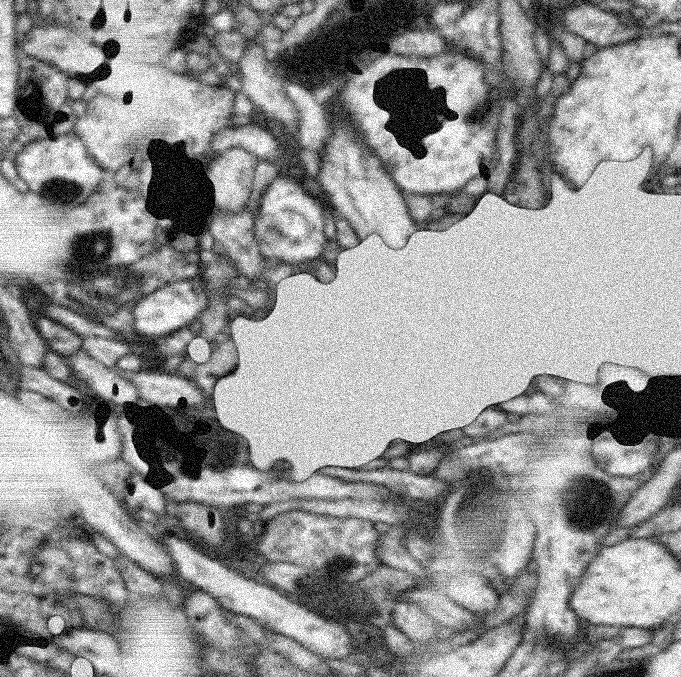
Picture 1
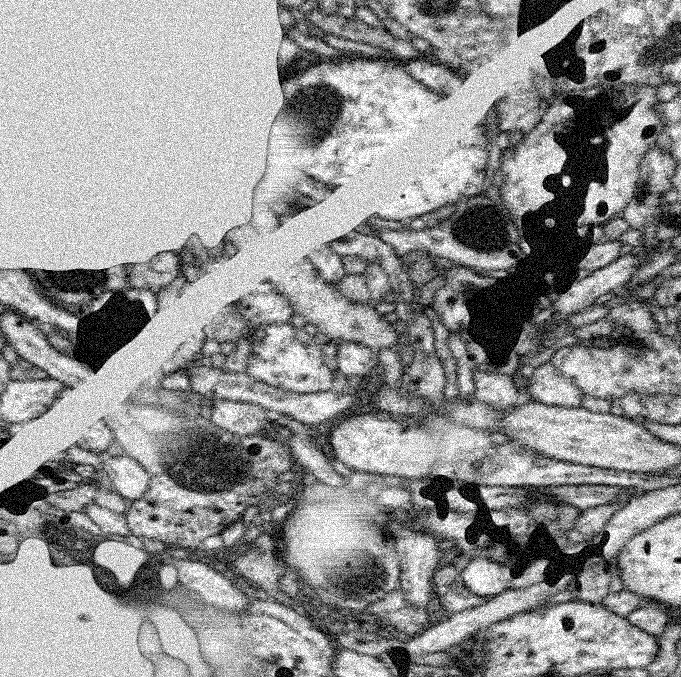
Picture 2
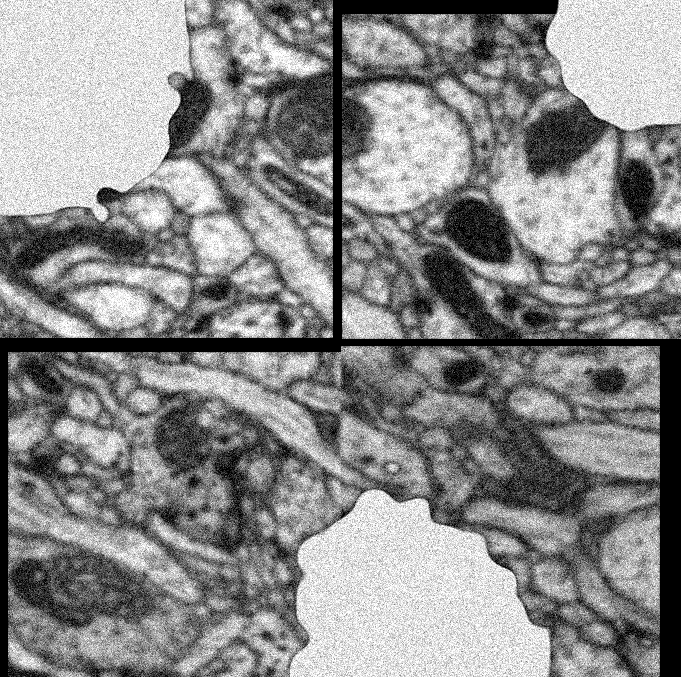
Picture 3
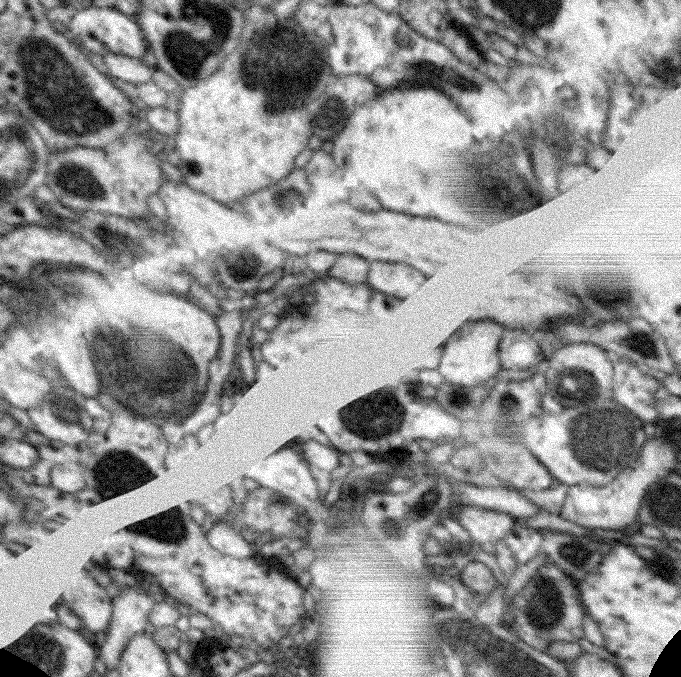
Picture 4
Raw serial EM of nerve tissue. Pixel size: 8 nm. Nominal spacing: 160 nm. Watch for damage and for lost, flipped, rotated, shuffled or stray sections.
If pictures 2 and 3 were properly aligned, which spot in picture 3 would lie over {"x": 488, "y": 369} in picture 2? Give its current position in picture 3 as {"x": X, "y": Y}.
{"x": 459, "y": 382}

